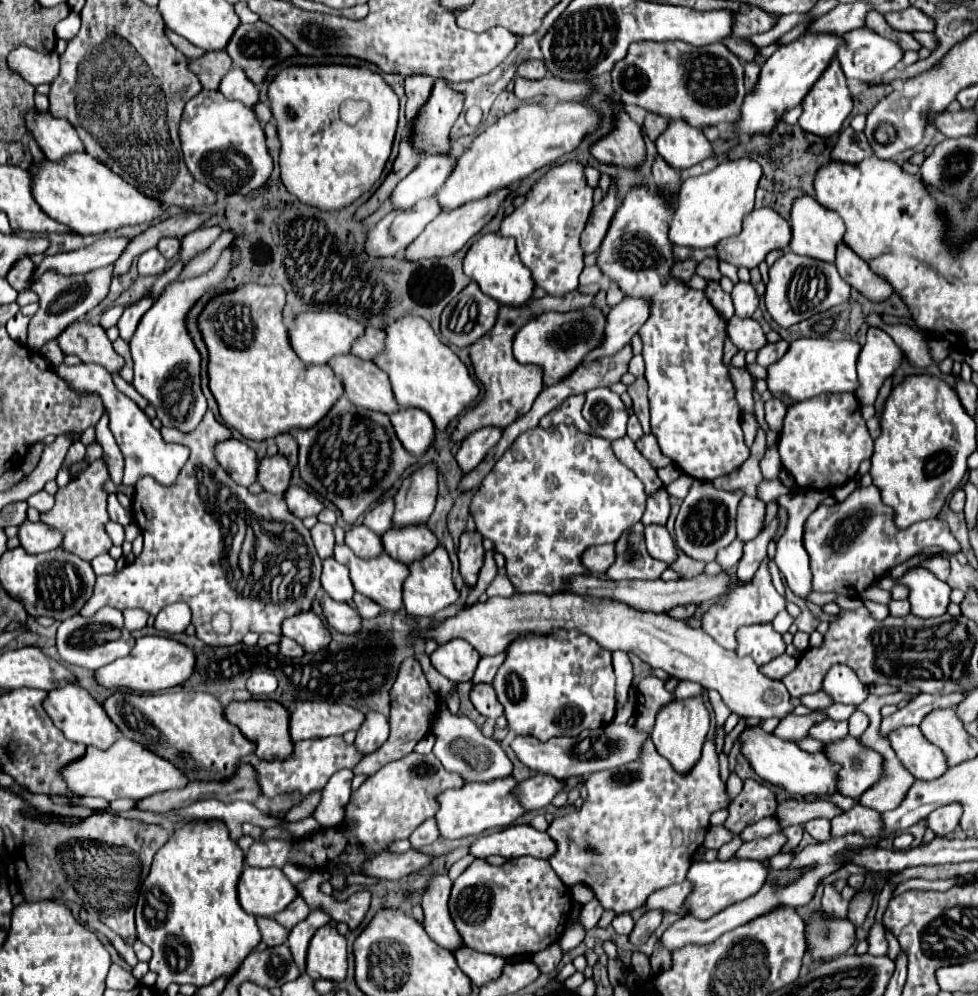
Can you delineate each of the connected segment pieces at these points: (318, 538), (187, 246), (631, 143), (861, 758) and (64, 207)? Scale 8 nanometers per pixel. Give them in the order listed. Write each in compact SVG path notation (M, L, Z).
M316 523L312 527L312 539L316 545L316 551L320 555L320 559L332 557L332 549L334 549L334 533L332 533L332 525L326 523Z
M218 226L202 227L202 229L196 229L188 235L182 237L182 247L180 247L180 261L184 265L188 265L198 253L206 251L214 241L216 237L220 235L222 230Z
M622 107L616 109L616 129L608 137L594 143L590 151L600 163L624 169L638 169L646 159L646 145L640 127Z
M850 735L846 739L826 743L824 755L830 763L840 765L836 791L844 797L860 801L860 795L884 775L884 757Z
M72 153L68 159L62 161L42 161L42 163L30 163L28 167L30 177L32 177L32 197L40 205L40 209L52 217L54 221L62 225L70 225L70 229L78 231L80 235L96 235L104 233L110 229L120 229L124 225L134 225L134 223L144 223L154 217L158 217L164 207L158 205L158 201L146 199L138 189L122 181L118 175L114 175L106 165L90 157L88 153Z

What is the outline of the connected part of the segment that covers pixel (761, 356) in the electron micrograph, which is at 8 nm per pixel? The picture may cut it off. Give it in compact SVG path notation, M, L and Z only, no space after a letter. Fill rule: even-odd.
M778 341L778 343L768 343L758 351L758 365L770 367L774 361L778 361L788 349L788 341Z

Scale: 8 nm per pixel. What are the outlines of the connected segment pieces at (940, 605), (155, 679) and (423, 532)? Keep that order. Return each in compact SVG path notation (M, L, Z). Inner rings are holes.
M910 569L906 571L900 579L896 581L902 581L910 587L910 613L914 617L940 617L946 613L948 605L950 605L950 587L946 583L942 583L940 579L936 579L930 571L926 569Z
M152 635L152 637L142 637L136 641L136 647L132 649L132 653L124 659L118 659L110 665L106 665L104 669L96 671L96 679L100 685L104 687L128 687L136 693L156 693L156 691L164 691L176 685L182 685L186 679L192 677L196 667L196 653L190 645L180 643L172 637L160 637L160 635Z
M410 525L410 529L392 527L386 533L382 533L380 539L384 551L402 563L412 563L416 559L422 559L438 547L436 535L426 525Z

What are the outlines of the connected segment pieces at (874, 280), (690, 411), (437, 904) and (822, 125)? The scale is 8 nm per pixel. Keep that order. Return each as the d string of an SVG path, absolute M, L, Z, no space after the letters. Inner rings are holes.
M846 243L838 245L836 269L852 289L856 289L872 303L882 303L892 295L892 287L876 273L870 273L866 261L862 261Z
M630 189L602 241L598 267L620 285L624 295L652 301L650 319L640 329L652 433L662 453L676 461L674 465L686 475L712 481L738 469L748 457L748 447L740 427L736 387L722 361L726 323L702 291L688 289L682 281L670 277L674 257L668 225L672 215L674 205L662 199L656 189Z
M432 875L426 893L422 895L424 909L424 931L442 947L454 951L462 945L462 937L454 929L452 917L448 913L448 897L450 897L452 881L448 875Z
M836 59L830 63L830 67L822 73L822 77L808 91L808 95L802 101L802 109L804 111L798 119L798 125L802 129L806 129L806 133L814 133L818 137L830 137L830 135L840 131L844 119L852 111L852 97L850 97L848 85L846 85L846 77L844 77L844 73L840 69L840 63Z

